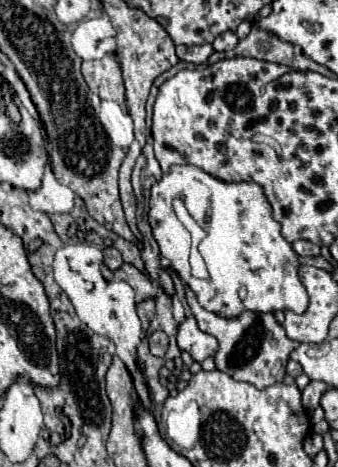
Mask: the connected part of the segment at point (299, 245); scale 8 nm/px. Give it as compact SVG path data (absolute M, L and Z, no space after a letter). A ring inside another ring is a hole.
M293 241L291 243L293 251L299 255L299 257L311 257L311 255L319 255L319 247L313 245L311 241Z

